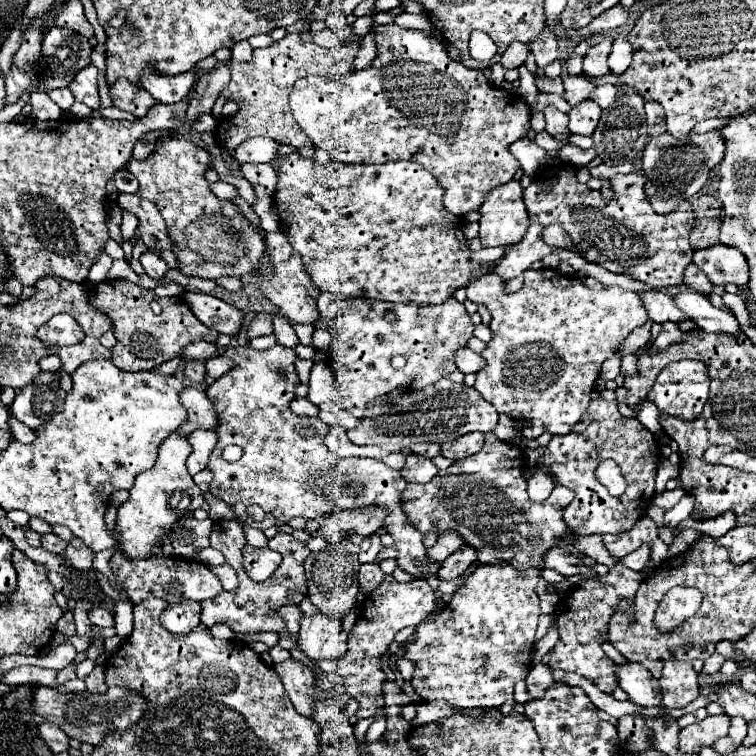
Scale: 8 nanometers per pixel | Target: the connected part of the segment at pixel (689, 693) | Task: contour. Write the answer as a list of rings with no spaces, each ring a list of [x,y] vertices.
[[[667,661],[663,675],[659,679],[663,691],[663,705],[667,709],[677,709],[689,705],[699,695],[697,673],[691,661]]]

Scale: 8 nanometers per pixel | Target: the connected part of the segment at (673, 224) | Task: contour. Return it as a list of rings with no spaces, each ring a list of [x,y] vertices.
[[[561,165],[561,169],[555,171],[555,177],[549,181],[549,185],[545,181],[533,181],[527,189],[525,189],[525,205],[529,211],[529,219],[533,223],[541,223],[543,227],[559,221],[563,225],[563,229],[571,235],[571,239],[581,245],[585,257],[593,263],[599,263],[601,267],[605,267],[611,273],[623,273],[629,275],[631,279],[649,283],[655,289],[661,287],[671,287],[671,285],[681,285],[683,281],[683,271],[685,267],[691,263],[693,257],[693,249],[689,245],[689,233],[693,229],[693,211],[691,211],[691,203],[689,201],[681,201],[679,209],[671,215],[657,215],[651,209],[651,203],[645,197],[645,176],[637,173],[617,174],[611,179],[613,181],[613,193],[615,199],[613,201],[605,201],[601,209],[593,209],[593,207],[579,207],[579,197],[589,197],[589,189],[585,185],[577,183],[575,177],[577,169],[569,169],[565,165]]]

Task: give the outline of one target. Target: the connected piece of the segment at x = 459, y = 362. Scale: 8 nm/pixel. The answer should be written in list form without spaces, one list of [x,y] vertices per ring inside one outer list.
[[[459,347],[457,353],[455,353],[455,365],[461,373],[477,373],[479,369],[485,367],[485,361],[479,353],[471,351],[469,347]]]

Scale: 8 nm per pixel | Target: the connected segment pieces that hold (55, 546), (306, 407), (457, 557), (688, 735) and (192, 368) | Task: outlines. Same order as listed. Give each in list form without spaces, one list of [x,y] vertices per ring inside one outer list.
[[[41,535],[41,547],[45,547],[45,549],[51,551],[51,553],[63,555],[67,543],[65,543],[63,539],[59,539],[57,535]]]
[[[295,397],[291,401],[291,409],[293,409],[293,413],[305,415],[305,417],[315,417],[319,413],[317,405],[313,405],[309,399],[301,399],[301,397]]]
[[[461,547],[461,549],[455,551],[449,559],[443,561],[443,565],[441,565],[437,577],[443,579],[443,581],[461,577],[461,575],[469,569],[469,565],[475,563],[475,561],[477,561],[477,553],[475,553],[475,549],[471,549],[471,547]]]
[[[709,715],[699,723],[693,723],[689,727],[685,727],[679,733],[679,743],[681,743],[681,751],[687,753],[699,753],[701,745],[713,745],[713,741],[721,735],[727,733],[729,729],[729,717],[727,715]]]
[[[187,361],[185,365],[185,375],[191,379],[191,381],[203,381],[205,379],[205,365],[203,361]]]

